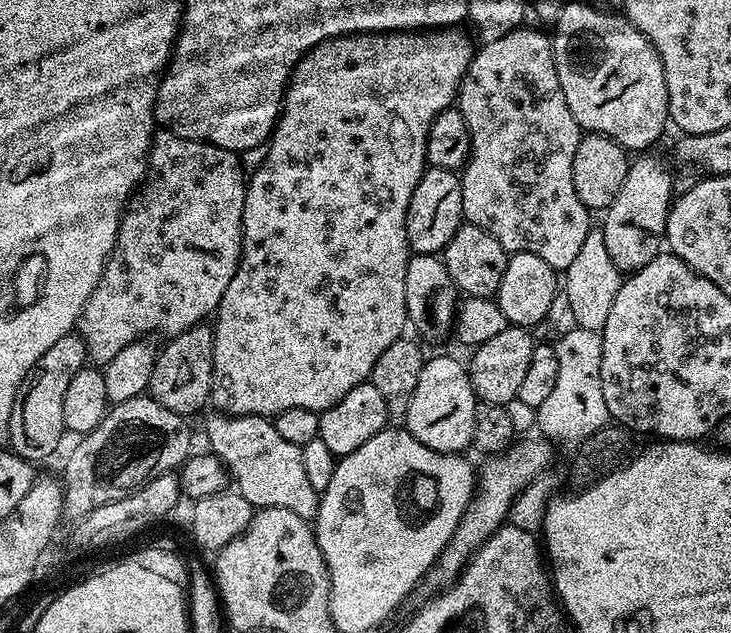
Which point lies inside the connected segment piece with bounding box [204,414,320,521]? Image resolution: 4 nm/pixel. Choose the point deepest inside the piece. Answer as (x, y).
(267, 471)

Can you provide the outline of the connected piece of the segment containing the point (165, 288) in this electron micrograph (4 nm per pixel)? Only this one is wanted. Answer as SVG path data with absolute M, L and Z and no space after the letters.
M160 130L153 135L152 145L148 151L148 173L145 174L144 181L132 193L132 197L128 199L128 204L124 207L124 215L120 218L114 250L106 262L98 286L94 286L94 294L90 294L78 321L78 335L84 341L84 349L88 351L89 361L103 366L110 358L114 358L114 354L118 354L118 350L125 349L126 346L130 346L130 342L135 340L151 337L151 332L157 332L158 335L164 336L163 338L171 338L190 330L198 323L207 321L215 313L216 308L222 302L222 294L226 294L226 286L230 286L230 278L234 278L240 261L245 187L246 169L237 153L201 140L178 138L178 134L173 132Z

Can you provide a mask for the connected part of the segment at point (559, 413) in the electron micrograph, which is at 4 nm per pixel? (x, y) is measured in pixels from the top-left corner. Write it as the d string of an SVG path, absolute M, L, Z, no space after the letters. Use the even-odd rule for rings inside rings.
M579 327L572 331L561 335L554 344L555 354L558 359L558 381L553 387L546 401L542 402L542 406L535 409L534 416L539 432L543 437L555 442L555 445L568 455L568 458L575 457L580 450L580 445L587 441L598 430L609 425L611 416L609 408L606 406L606 400L602 397L602 340L601 332L586 330Z

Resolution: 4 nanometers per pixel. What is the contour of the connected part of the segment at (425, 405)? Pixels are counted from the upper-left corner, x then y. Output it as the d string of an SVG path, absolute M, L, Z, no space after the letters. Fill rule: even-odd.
M436 356L425 359L414 398L410 398L410 410L402 418L403 427L422 446L439 452L463 453L473 447L474 414L477 406L476 392L468 377L467 367L452 356Z

